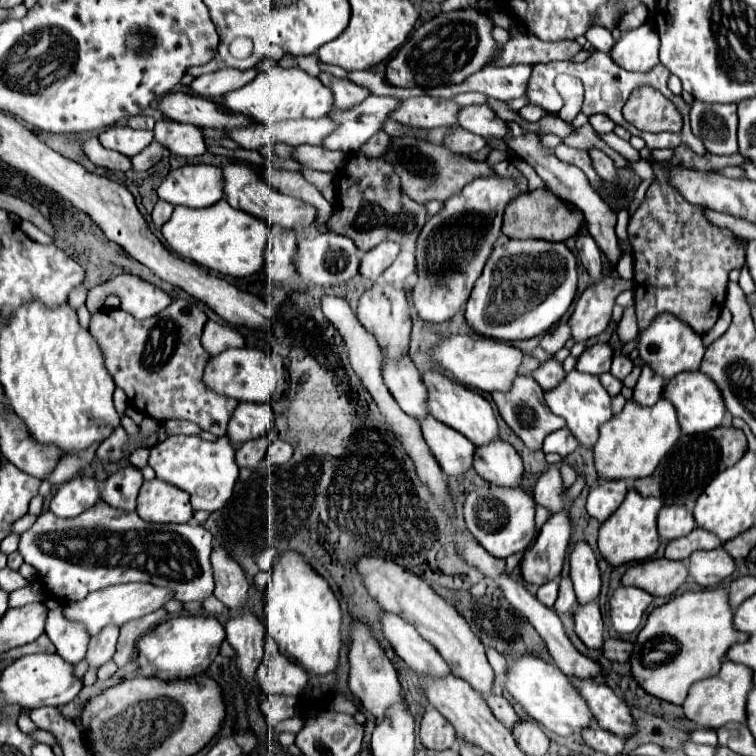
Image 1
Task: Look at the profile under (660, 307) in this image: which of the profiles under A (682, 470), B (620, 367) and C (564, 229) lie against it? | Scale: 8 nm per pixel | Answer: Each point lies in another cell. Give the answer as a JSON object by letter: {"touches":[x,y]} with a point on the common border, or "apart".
{"A":"apart","B":"apart","C":"apart"}

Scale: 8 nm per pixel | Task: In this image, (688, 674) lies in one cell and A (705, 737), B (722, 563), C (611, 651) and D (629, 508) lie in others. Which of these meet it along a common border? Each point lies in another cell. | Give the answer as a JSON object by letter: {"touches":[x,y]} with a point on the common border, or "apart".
{"A":"apart","B":{"touches":[709,587]},"C":{"touches":[630,653]},"D":"apart"}

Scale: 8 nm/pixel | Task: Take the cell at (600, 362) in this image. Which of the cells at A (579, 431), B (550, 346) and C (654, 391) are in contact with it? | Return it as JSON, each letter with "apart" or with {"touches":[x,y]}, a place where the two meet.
{"A":{"touches":[586,372]},"B":"apart","C":"apart"}

